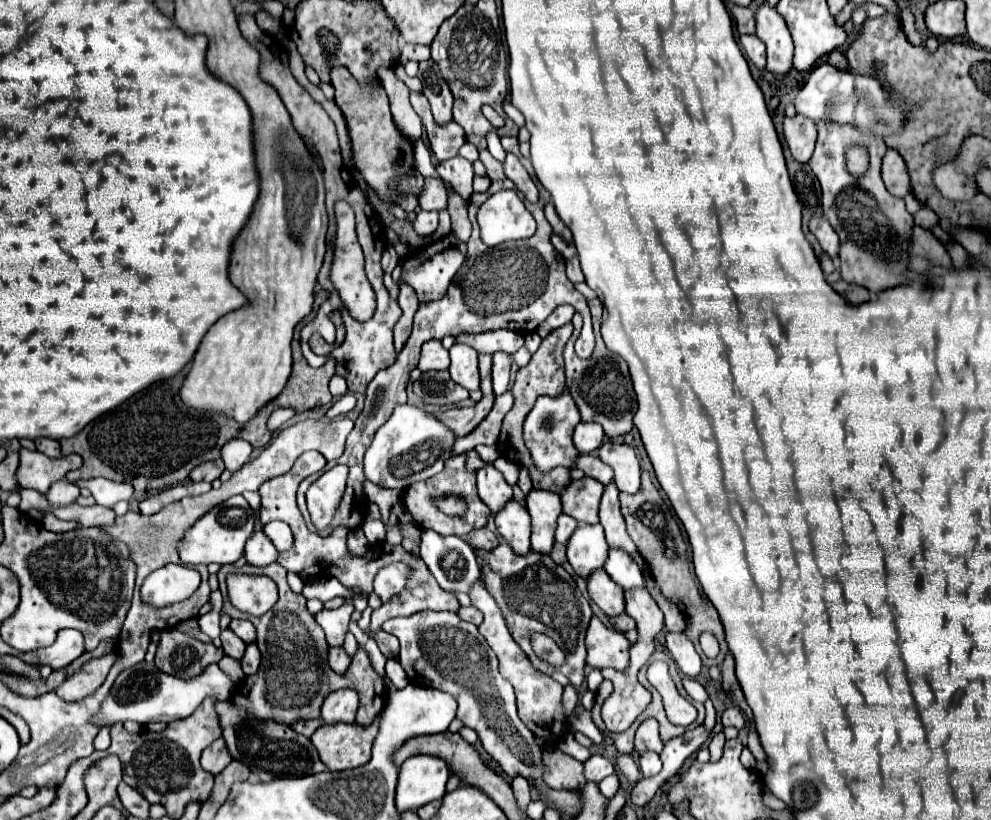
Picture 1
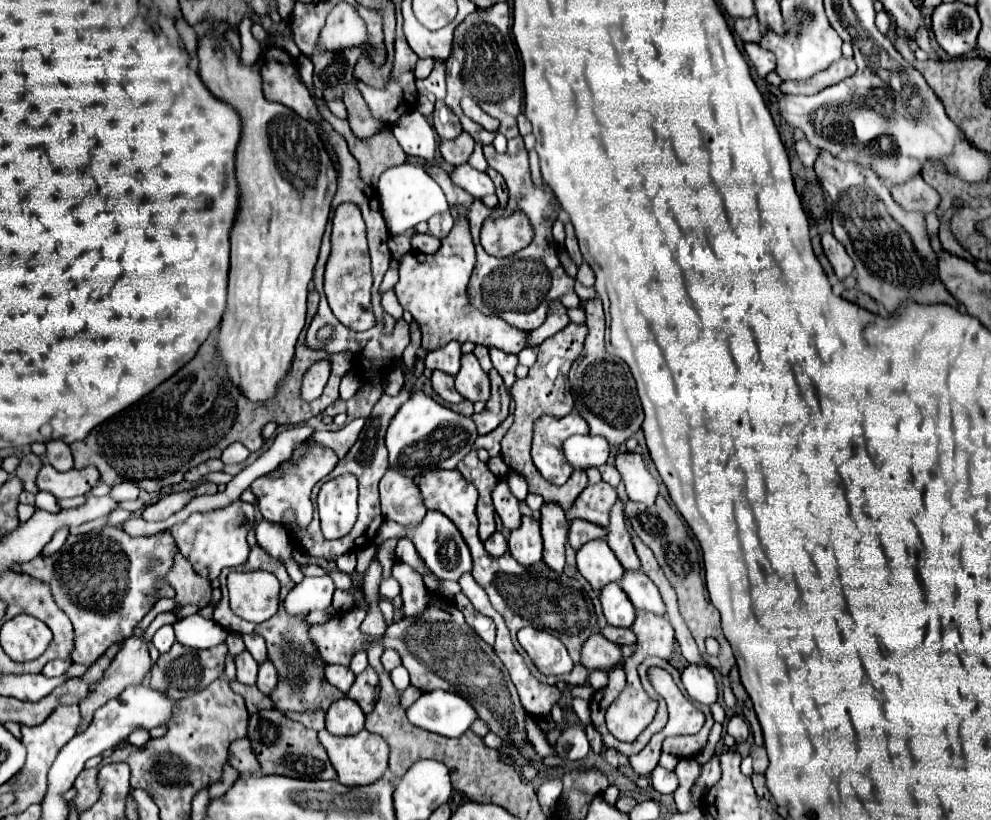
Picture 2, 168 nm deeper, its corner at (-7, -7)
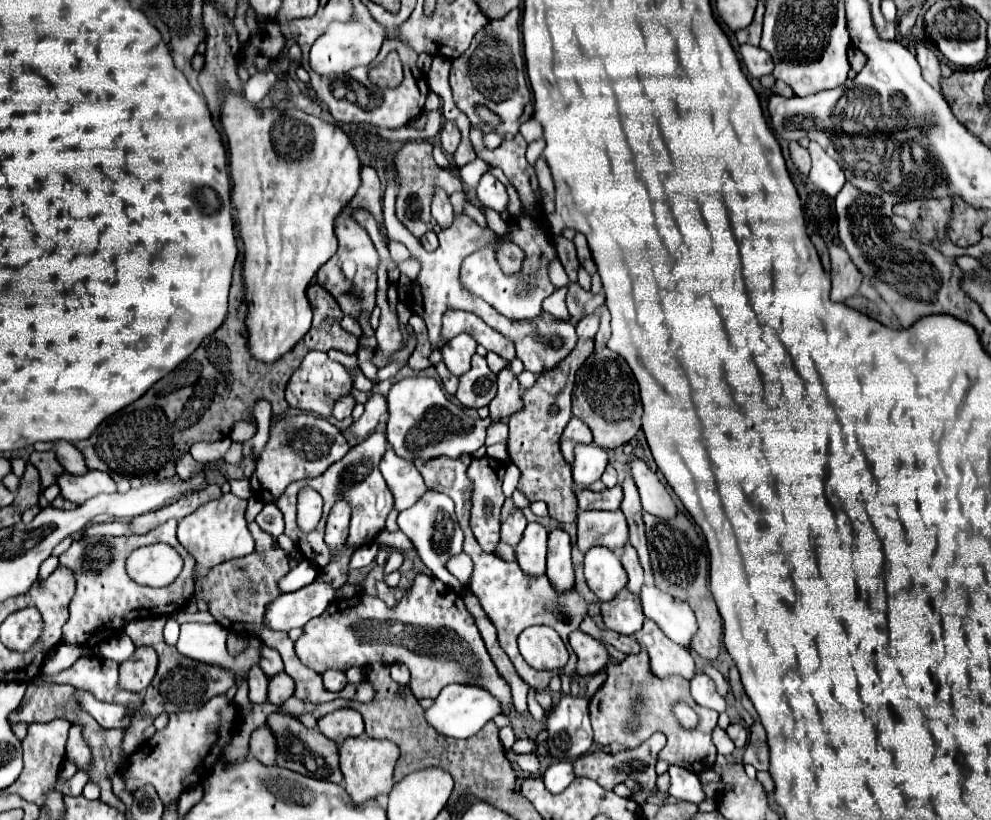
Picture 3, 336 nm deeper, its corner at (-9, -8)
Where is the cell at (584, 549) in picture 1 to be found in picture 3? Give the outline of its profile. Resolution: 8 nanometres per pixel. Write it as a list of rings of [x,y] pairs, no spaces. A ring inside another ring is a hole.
[[[594,547],[584,555],[584,575],[588,587],[600,601],[610,601],[626,587],[626,571],[610,549]]]

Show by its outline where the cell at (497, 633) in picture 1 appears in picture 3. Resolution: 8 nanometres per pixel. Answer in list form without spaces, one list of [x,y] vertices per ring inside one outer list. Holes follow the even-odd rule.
[[[456,555],[456,557],[452,557],[452,559],[446,563],[446,567],[448,567],[448,571],[450,571],[464,587],[468,585],[470,573],[472,573],[472,569],[474,569],[474,565],[472,565],[472,561],[470,561],[468,555]]]

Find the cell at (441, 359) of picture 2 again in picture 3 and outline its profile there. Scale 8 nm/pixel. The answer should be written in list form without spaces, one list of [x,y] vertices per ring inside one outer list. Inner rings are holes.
[[[466,333],[450,339],[442,347],[442,361],[446,363],[448,371],[454,373],[456,377],[464,375],[470,369],[470,357],[476,353],[476,345],[478,343]]]

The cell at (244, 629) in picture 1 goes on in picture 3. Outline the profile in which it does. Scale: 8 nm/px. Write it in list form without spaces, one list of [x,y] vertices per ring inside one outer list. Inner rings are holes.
[[[262,645],[262,649],[260,649],[260,663],[258,665],[270,677],[276,675],[276,673],[280,673],[284,669],[280,653],[274,651],[274,649],[270,649],[270,647],[266,647],[266,645]]]

